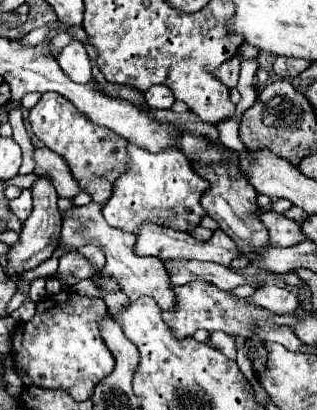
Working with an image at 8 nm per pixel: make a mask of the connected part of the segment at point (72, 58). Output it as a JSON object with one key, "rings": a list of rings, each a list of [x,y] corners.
{"rings":[[[44,40],[42,44],[50,56],[54,56],[54,60],[58,62],[58,66],[62,68],[62,72],[78,84],[86,84],[92,80],[92,64],[88,60],[88,54],[82,46],[82,42],[74,40],[70,46],[64,46],[58,54],[54,54],[52,50],[52,40]]]}

